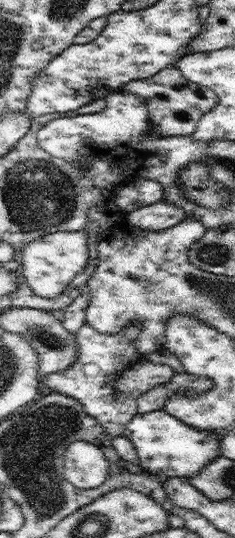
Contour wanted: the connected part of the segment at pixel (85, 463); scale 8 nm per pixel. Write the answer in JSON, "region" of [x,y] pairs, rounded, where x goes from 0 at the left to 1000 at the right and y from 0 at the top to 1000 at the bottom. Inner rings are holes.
{"region":[[[315,820],[272,842],[272,887],[349,913],[417,909],[460,887],[460,868],[434,835],[391,823]]]}

